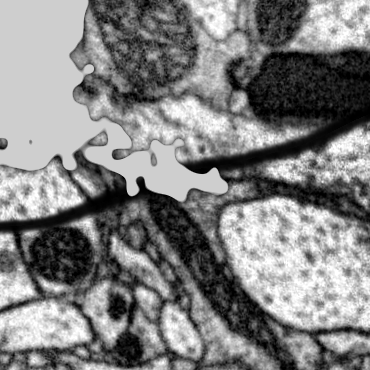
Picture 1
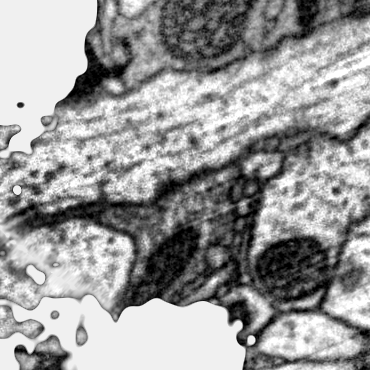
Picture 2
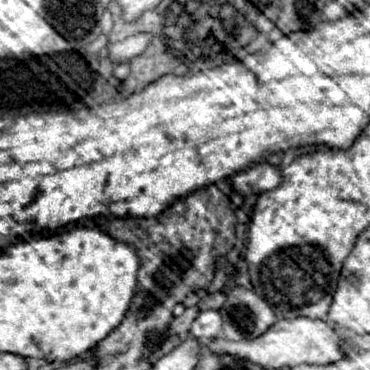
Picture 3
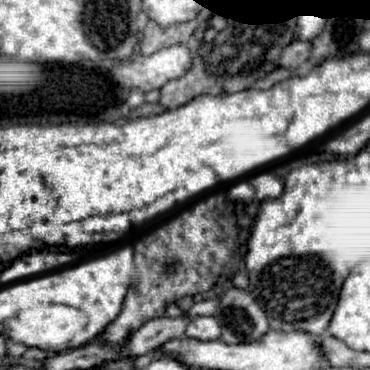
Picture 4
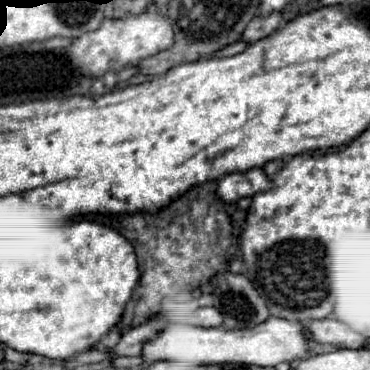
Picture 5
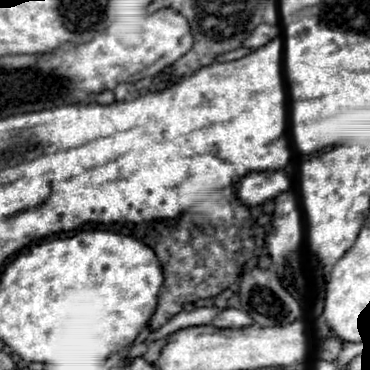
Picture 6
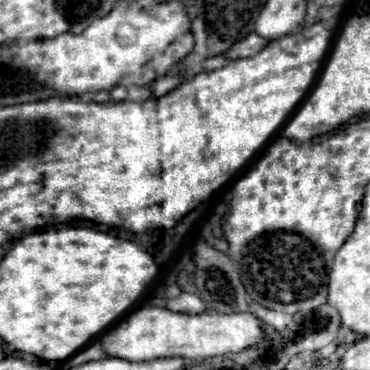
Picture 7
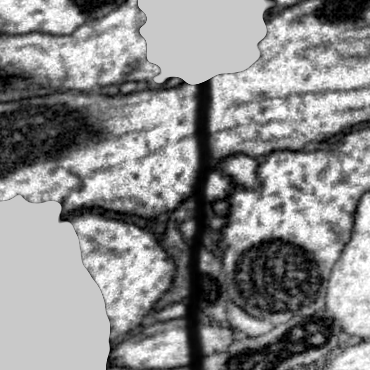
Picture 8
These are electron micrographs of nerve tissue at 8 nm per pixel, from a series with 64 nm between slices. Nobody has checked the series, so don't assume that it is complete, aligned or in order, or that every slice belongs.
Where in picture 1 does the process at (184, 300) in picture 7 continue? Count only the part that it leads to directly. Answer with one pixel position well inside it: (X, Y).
(150, 303)

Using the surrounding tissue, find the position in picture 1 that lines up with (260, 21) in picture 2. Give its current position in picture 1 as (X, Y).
(92, 37)

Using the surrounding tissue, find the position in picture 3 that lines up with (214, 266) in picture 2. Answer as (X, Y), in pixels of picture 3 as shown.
(218, 275)

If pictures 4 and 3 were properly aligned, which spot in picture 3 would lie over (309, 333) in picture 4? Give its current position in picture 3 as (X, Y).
(312, 320)

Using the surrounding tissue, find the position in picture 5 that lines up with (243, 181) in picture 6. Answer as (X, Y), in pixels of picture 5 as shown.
(217, 178)

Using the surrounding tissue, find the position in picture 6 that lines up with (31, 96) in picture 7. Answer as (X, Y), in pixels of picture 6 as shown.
(35, 104)

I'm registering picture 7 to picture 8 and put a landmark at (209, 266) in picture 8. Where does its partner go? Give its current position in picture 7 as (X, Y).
(214, 254)

